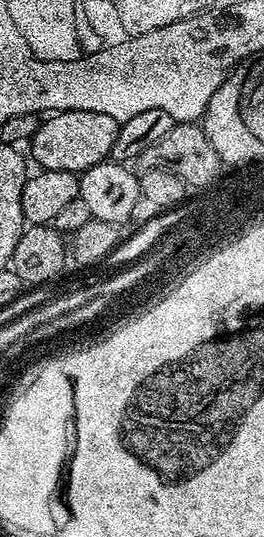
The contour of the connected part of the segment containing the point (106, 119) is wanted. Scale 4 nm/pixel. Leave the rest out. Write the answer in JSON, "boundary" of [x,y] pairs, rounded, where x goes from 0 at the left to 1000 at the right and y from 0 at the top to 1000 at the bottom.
{"boundary":[[[212,207],[152,227],[140,248],[110,261],[114,294],[129,309],[170,318],[311,322],[375,302],[417,298],[428,263],[443,263],[455,223],[413,210],[333,207]]]}

